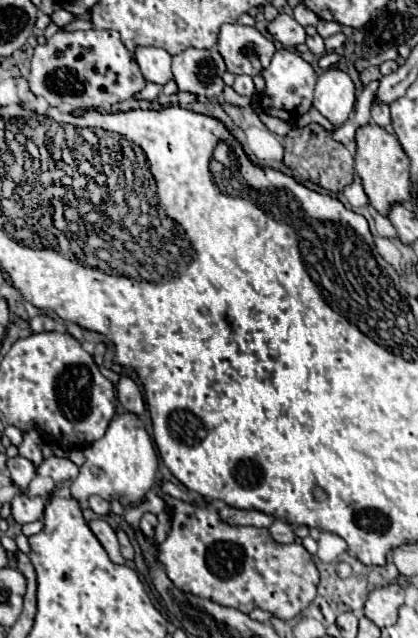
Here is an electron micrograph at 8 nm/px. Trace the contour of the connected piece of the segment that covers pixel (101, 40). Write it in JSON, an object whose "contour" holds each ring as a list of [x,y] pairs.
{"contour":[[[59,29],[51,39],[47,39],[45,45],[37,45],[33,59],[31,59],[31,75],[29,75],[29,87],[35,95],[41,95],[47,99],[51,107],[59,107],[65,113],[73,113],[79,109],[99,109],[107,105],[115,105],[119,101],[131,99],[135,93],[139,93],[145,87],[145,79],[139,71],[137,61],[131,57],[129,49],[121,43],[117,31],[65,31]]]}

